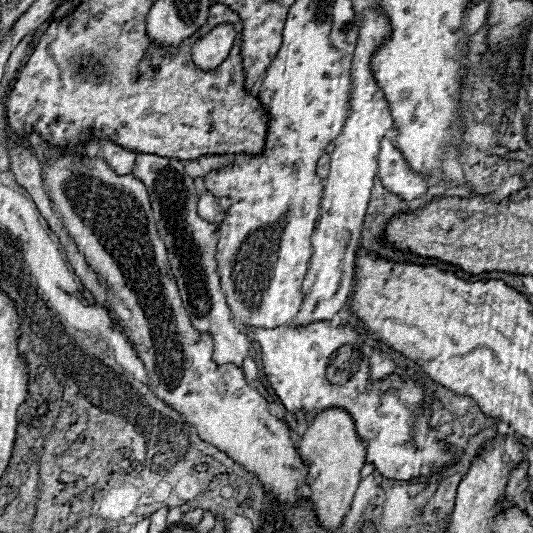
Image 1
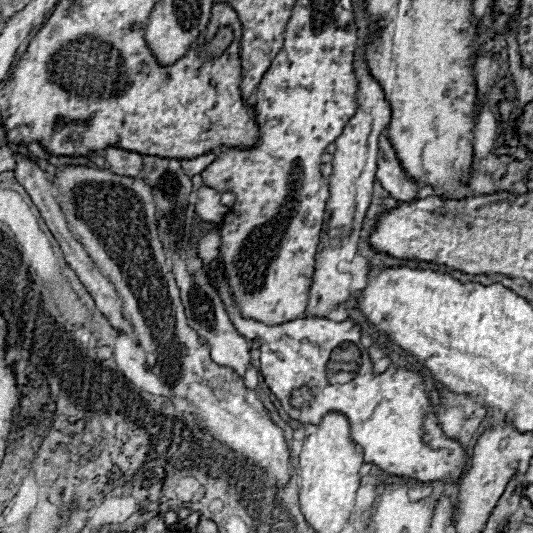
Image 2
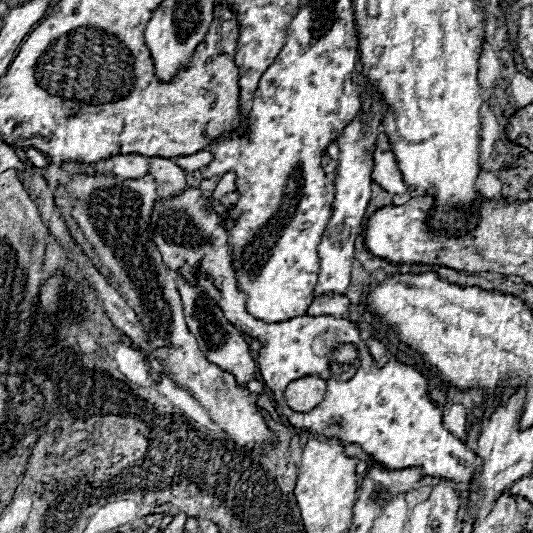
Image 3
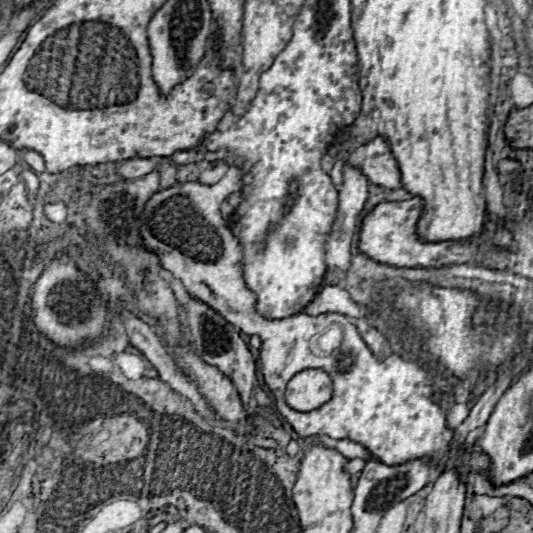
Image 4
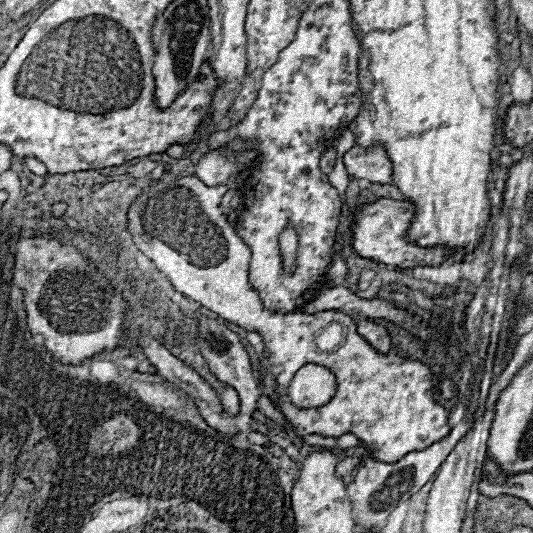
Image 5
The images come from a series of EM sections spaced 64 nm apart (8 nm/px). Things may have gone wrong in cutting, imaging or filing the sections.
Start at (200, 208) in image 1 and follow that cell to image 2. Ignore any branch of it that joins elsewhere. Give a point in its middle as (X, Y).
(209, 209)

